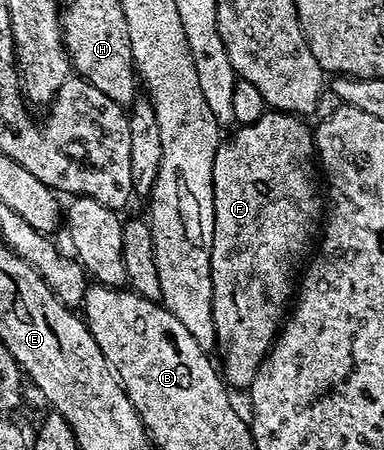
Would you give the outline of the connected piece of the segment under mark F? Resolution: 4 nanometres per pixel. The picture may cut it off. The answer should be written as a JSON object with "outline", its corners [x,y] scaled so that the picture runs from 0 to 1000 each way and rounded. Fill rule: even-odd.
{"outline":[[[693,249],[664,273],[620,284],[609,304],[589,302],[568,322],[555,356],[560,513],[549,549],[549,629],[555,716],[565,738],[560,776],[576,782],[570,820],[581,844],[609,867],[646,867],[680,802],[708,776],[745,711],[779,600],[807,569],[841,500],[841,429],[831,418],[831,376],[820,364],[820,304],[807,280],[802,287],[792,273],[781,258],[758,251]]]}

